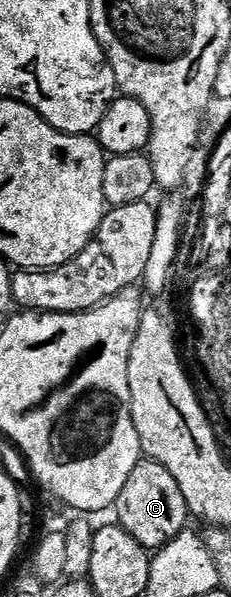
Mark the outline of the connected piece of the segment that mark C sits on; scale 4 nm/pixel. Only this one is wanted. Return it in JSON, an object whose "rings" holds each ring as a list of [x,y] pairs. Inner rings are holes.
{"rings":[[[149,460],[139,462],[134,469],[124,492],[118,497],[117,505],[122,506],[121,527],[149,552],[161,550],[178,534],[183,533],[187,529],[186,518],[191,517],[184,492],[180,492],[180,484],[172,480],[172,472],[168,472],[168,468],[159,462]]]}

